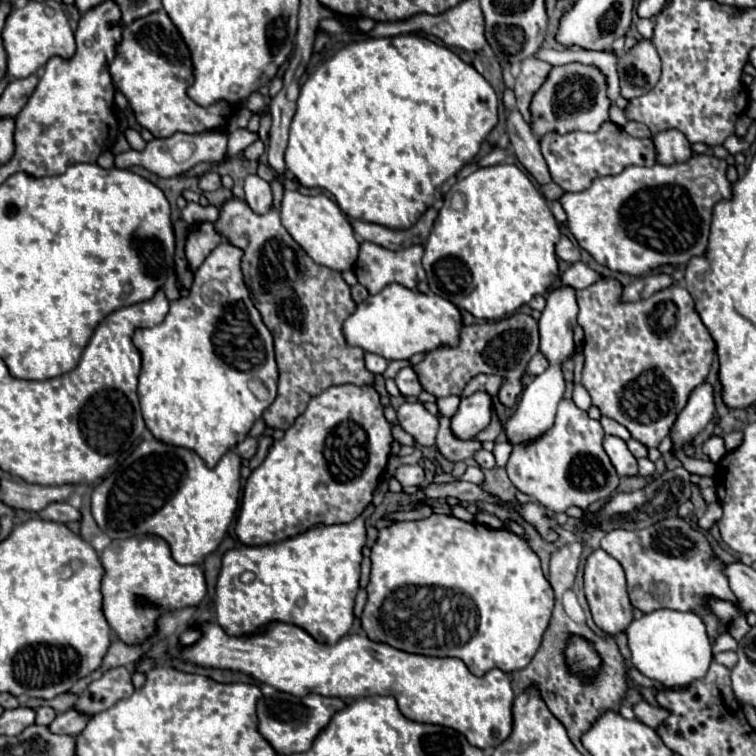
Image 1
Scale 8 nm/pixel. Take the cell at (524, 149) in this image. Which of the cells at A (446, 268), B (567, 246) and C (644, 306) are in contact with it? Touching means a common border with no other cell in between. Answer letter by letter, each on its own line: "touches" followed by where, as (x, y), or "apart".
A: touches (544, 196)
B: apart
C: apart

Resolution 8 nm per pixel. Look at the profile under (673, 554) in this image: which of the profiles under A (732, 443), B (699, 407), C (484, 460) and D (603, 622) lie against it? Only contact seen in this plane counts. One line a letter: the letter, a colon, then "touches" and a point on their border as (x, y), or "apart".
A: apart
B: apart
C: apart
D: touches (624, 574)

